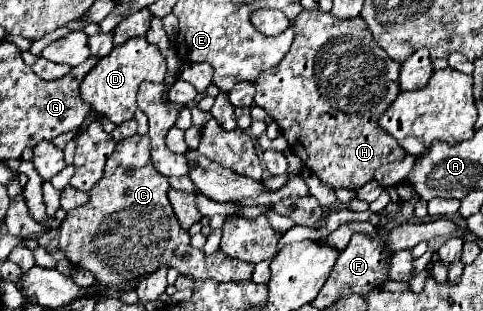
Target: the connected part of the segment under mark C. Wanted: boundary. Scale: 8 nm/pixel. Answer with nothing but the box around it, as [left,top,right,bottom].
[58,135,254,287]

